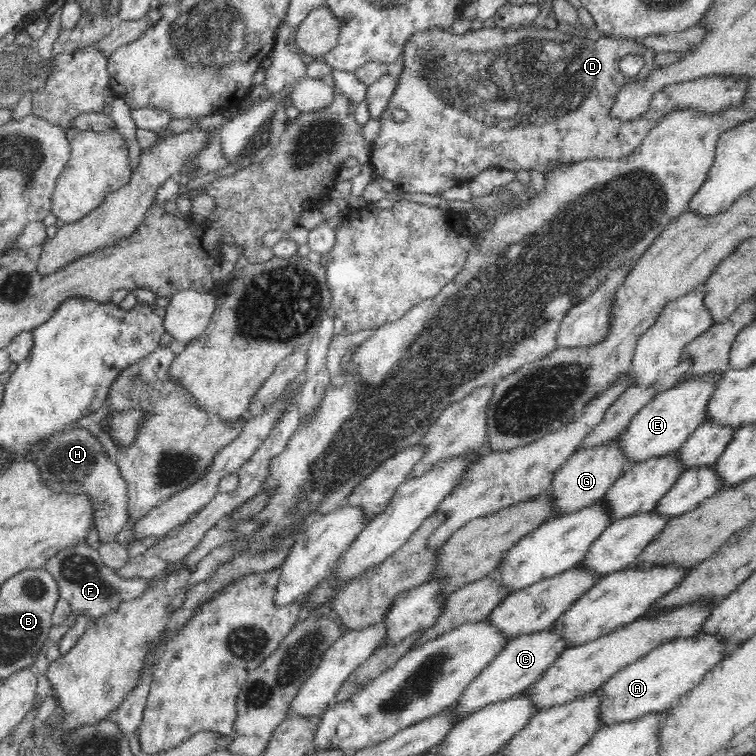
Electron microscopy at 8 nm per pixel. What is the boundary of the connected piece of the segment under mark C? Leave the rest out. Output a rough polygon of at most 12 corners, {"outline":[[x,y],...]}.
{"outline":[[546,628],[510,640],[459,696],[467,716],[528,690],[566,649]]}

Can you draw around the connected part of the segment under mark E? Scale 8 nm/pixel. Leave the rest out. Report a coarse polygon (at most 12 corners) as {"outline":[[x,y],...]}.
{"outline":[[722,373],[660,391],[615,440],[631,464],[676,453]]}

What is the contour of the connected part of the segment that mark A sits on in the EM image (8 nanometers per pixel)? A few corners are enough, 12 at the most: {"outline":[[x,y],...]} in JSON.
{"outline":[[676,639],[598,689],[614,725],[675,706],[740,644]]}

